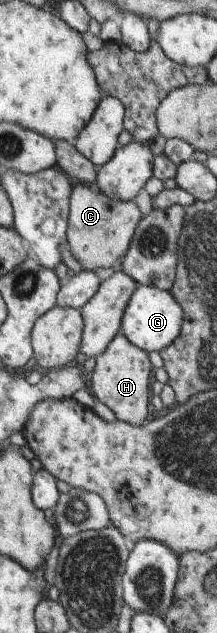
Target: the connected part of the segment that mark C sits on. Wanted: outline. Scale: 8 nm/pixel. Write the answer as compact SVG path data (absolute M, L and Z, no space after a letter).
M74 184L68 222L70 252L83 271L108 275L123 264L123 258L127 256L133 236L143 219L143 212L135 202L119 202L100 190L97 194L89 186Z

